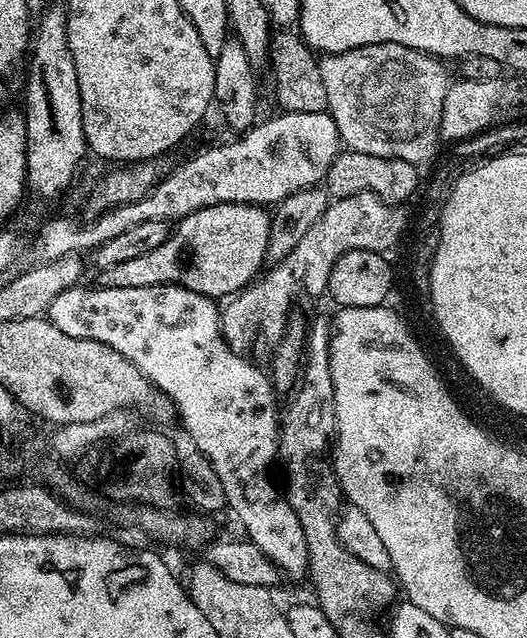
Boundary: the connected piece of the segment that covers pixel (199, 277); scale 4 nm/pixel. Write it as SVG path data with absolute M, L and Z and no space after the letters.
M217 204L201 208L188 214L183 220L177 221L168 239L163 245L156 246L156 250L148 250L148 254L140 254L140 258L131 258L128 262L118 262L116 266L101 269L97 273L98 280L106 287L106 290L179 284L201 296L233 297L259 279L263 271L262 264L267 263L266 251L270 237L270 221L271 217L267 209L257 204Z

